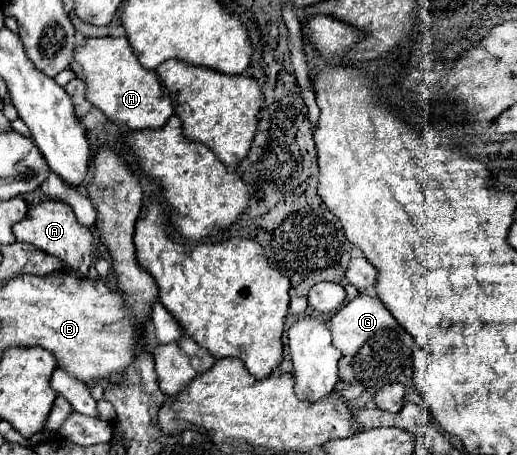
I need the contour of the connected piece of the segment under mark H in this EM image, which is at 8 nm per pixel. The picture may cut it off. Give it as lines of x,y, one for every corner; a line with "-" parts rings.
126,37
86,39
82,47
74,49
70,69
76,77
86,81
88,101
114,123
126,123
134,131
160,129
174,113
174,103
168,97
158,73
140,65

